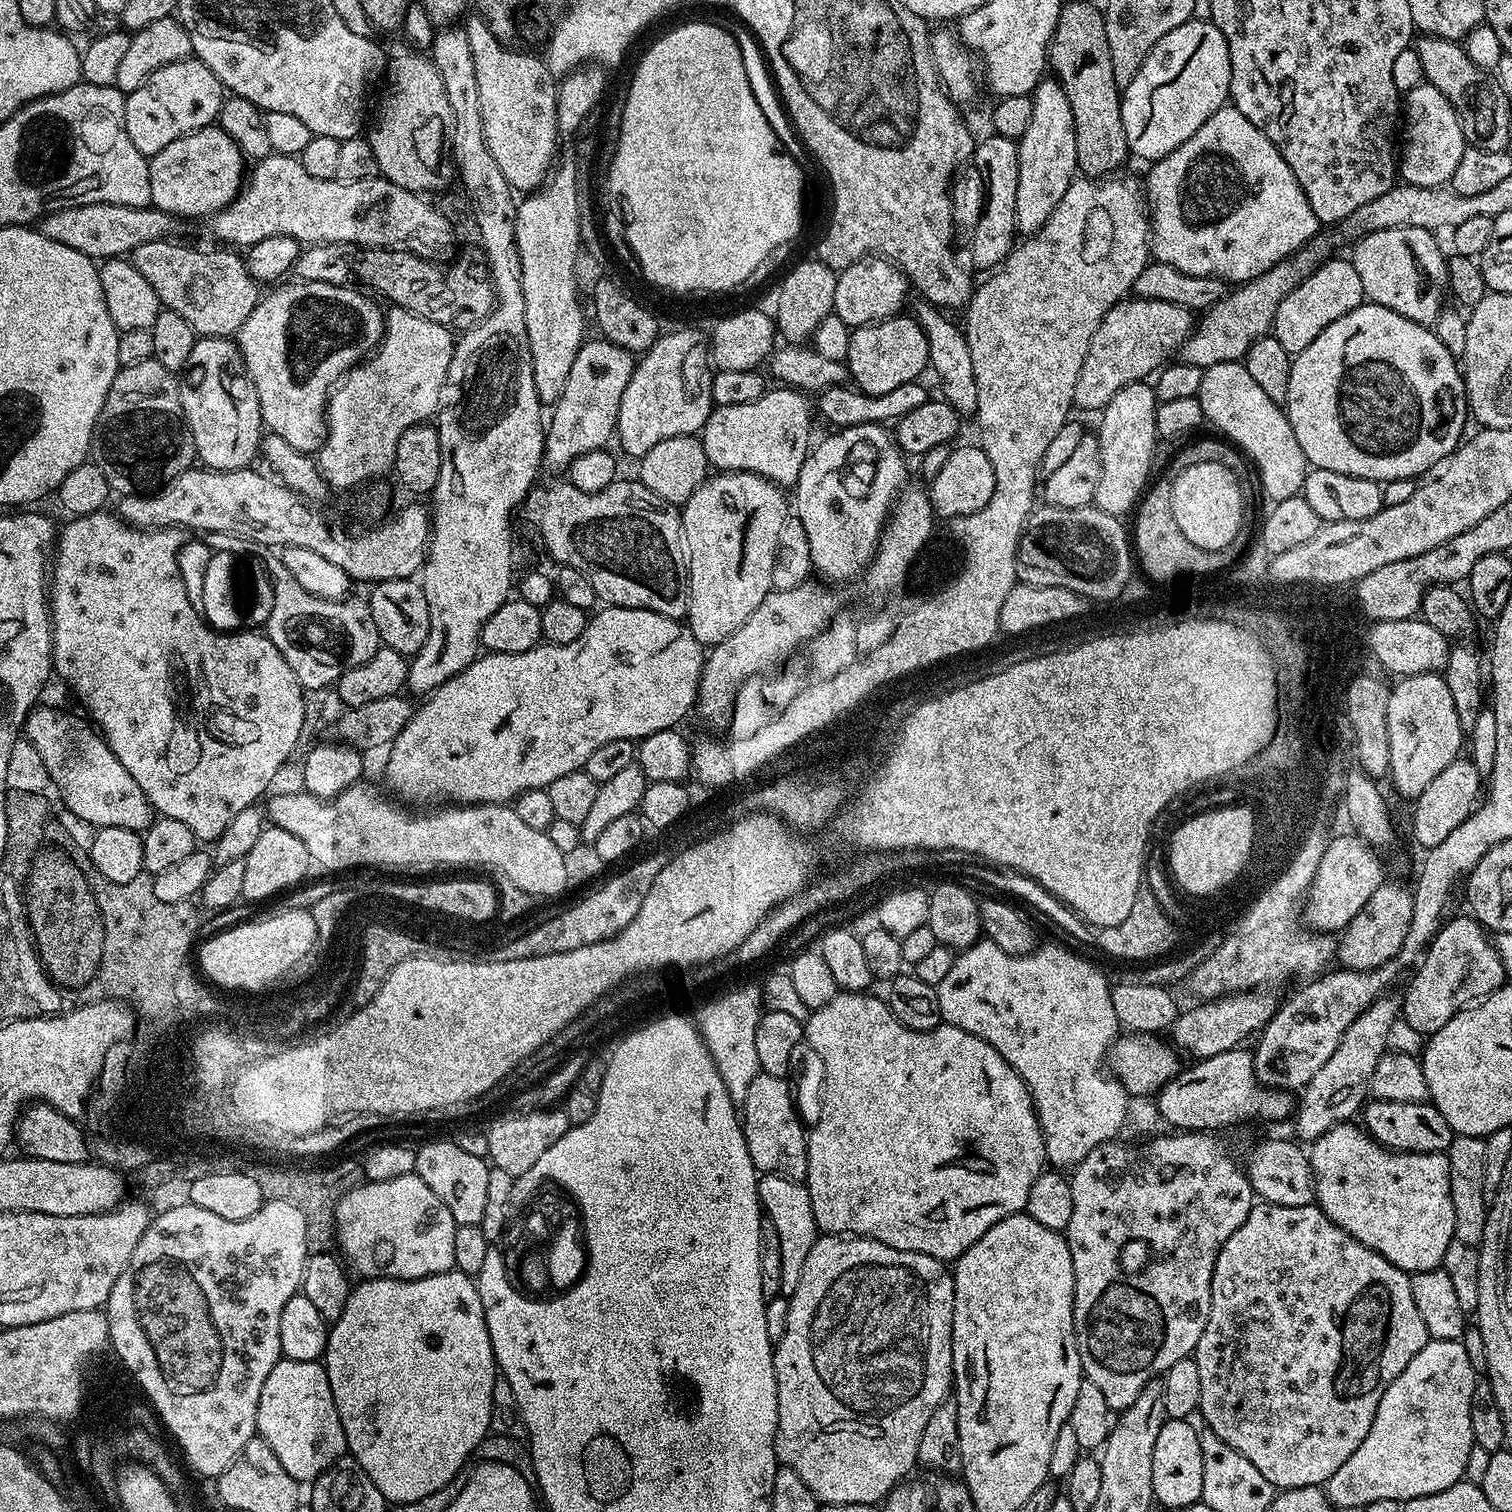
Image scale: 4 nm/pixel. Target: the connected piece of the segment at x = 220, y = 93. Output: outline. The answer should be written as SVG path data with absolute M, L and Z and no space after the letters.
M189 58L162 66L138 90L127 93L126 134L143 156L151 158L180 136L209 127L219 117L225 99L224 85L201 60Z

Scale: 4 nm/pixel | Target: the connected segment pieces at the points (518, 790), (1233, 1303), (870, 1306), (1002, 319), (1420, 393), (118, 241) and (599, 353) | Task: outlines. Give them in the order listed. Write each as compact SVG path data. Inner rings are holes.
M608 606L597 616L593 615L588 621L586 630L574 642L569 644L553 644L541 642L536 647L526 650L522 654L502 654L493 652L481 655L473 660L471 666L462 670L454 678L450 678L441 688L437 688L423 701L424 704L415 709L400 731L396 740L393 740L387 749L388 765L384 768L384 776L388 784L404 800L418 800L424 804L427 800L440 800L436 802L451 802L456 806L475 806L477 804L502 804L507 805L515 801L517 796L534 790L535 788L547 789L554 778L562 778L562 774L579 772L584 767L586 758L598 750L598 746L606 746L606 742L615 740L631 740L639 742L644 737L661 732L667 728L676 728L679 720L696 705L696 695L700 689L700 675L704 669L706 659L705 649L694 638L687 623L672 620L657 612L645 608L622 608Z
M1256 1202L1253 1203L1246 1222L1242 1222L1242 1226L1238 1226L1238 1230L1234 1230L1234 1234L1230 1234L1230 1238L1226 1238L1226 1242L1222 1246L1214 1266L1212 1293L1210 1294L1210 1318L1206 1322L1206 1330L1202 1330L1202 1338L1198 1338L1198 1346L1194 1353L1198 1374L1202 1381L1202 1398L1200 1399L1198 1412L1201 1417L1204 1415L1203 1423L1208 1429L1214 1434L1218 1434L1218 1438L1222 1438L1222 1442L1226 1442L1228 1446L1238 1450L1238 1454L1242 1454L1242 1458L1247 1458L1266 1477L1266 1482L1270 1482L1276 1489L1324 1486L1327 1485L1328 1479L1340 1469L1342 1462L1346 1462L1346 1458L1350 1458L1350 1454L1354 1454L1354 1450L1358 1450L1358 1446L1362 1446L1362 1438L1366 1438L1366 1434L1370 1434L1370 1426L1374 1422L1374 1414L1378 1410L1378 1402L1382 1402L1382 1394L1390 1386L1390 1382L1394 1382L1394 1378L1398 1378L1398 1374L1402 1374L1402 1370L1406 1370L1406 1366L1410 1363L1410 1358L1414 1358L1414 1354L1418 1354L1418 1350L1422 1350L1422 1346L1426 1346L1429 1339L1426 1324L1422 1322L1421 1316L1418 1315L1418 1306L1414 1306L1412 1277L1409 1273L1404 1272L1398 1266L1394 1266L1386 1258L1382 1258L1382 1254L1370 1250L1365 1244L1358 1242L1350 1234L1346 1234L1337 1224L1333 1224L1332 1219L1325 1215L1322 1209L1315 1203L1307 1204L1306 1206L1278 1206L1277 1204L1269 1204L1267 1202Z
M820 1234L820 1235L817 1235L817 1238L816 1238L816 1241L815 1241L815 1242L814 1242L814 1246L810 1246L810 1255L808 1255L808 1256L807 1256L807 1258L806 1258L806 1266L802 1266L802 1278L798 1278L798 1286L797 1286L797 1287L796 1287L796 1289L795 1289L795 1290L794 1290L794 1294L793 1294L793 1295L792 1295L792 1296L789 1296L789 1297L787 1297L787 1301L788 1301L788 1313L787 1313L787 1314L786 1314L786 1330L785 1330L785 1331L784 1331L784 1333L783 1333L783 1334L782 1334L782 1338L781 1338L781 1339L780 1339L780 1340L777 1340L777 1341L775 1341L775 1344L774 1344L774 1351L773 1351L773 1354L772 1354L772 1361L773 1361L773 1362L774 1362L774 1378L775 1378L775 1379L776 1379L776 1459L777 1459L777 1461L779 1461L779 1463L780 1463L780 1464L781 1464L781 1465L783 1465L783 1467L785 1467L785 1468L789 1468L789 1469L790 1469L790 1470L794 1470L794 1474L798 1474L798 1478L802 1478L802 1482L804 1482L804 1483L805 1483L805 1484L806 1484L806 1486L807 1486L807 1487L808 1487L808 1489L809 1489L809 1490L810 1490L810 1494L814 1494L814 1495L815 1495L815 1496L816 1496L816 1499L817 1499L817 1501L819 1501L819 1503L820 1503L820 1504L821 1504L821 1505L826 1505L826 1504L875 1504L875 1505L879 1505L879 1504L880 1504L880 1503L881 1503L881 1501L883 1501L883 1500L884 1500L884 1499L885 1499L885 1497L887 1497L887 1495L888 1495L888 1493L889 1493L889 1492L891 1492L891 1491L892 1491L892 1489L893 1489L893 1488L895 1488L895 1487L896 1487L896 1485L897 1485L897 1484L899 1484L899 1483L901 1483L901 1481L903 1481L903 1480L904 1480L904 1479L905 1479L905 1477L907 1477L907 1476L908 1476L908 1475L909 1475L909 1473L911 1473L911 1472L908 1472L908 1471L910 1471L910 1470L911 1470L911 1468L912 1468L912 1467L914 1467L914 1466L915 1466L915 1467L917 1467L917 1464L918 1464L918 1461L917 1461L917 1459L916 1459L916 1455L917 1455L917 1454L918 1454L918 1446L919 1446L919 1445L920 1445L920 1443L921 1443L921 1442L922 1442L922 1430L926 1430L926 1421L928 1421L928 1419L930 1419L930 1414L934 1414L934 1410L938 1410L938 1406L939 1406L939 1405L940 1405L940 1404L941 1404L941 1402L943 1402L943 1401L944 1401L944 1400L946 1400L946 1399L949 1399L949 1396L950 1396L950 1393L951 1393L951 1392L952 1392L952 1391L953 1391L953 1388L954 1388L954 1377L953 1377L953 1375L952 1375L952 1311L953 1311L953 1310L954 1310L954 1282L953 1282L953 1281L952 1281L952 1272L951 1272L951 1271L950 1271L950 1268L949 1268L949 1265L948 1265L948 1264L947 1264L947 1263L945 1263L945 1261L943 1261L943 1260L936 1260L936 1259L935 1259L935 1258L933 1258L933 1257L932 1257L932 1256L927 1256L927 1255L926 1255L926 1254L918 1254L918 1253L917 1253L917 1252L907 1252L907 1251L906 1251L906 1250L898 1250L898 1249L897 1249L897 1248L891 1248L891 1247L890 1247L890 1246L886 1246L886 1245L885 1245L885 1244L883 1244L883 1243L882 1243L882 1242L878 1242L878 1241L877 1241L877 1240L870 1240L870 1239L867 1239L867 1238L845 1238L845 1237L844 1237L844 1236L843 1236L843 1235L840 1235L840 1234Z
M1116 174L1111 178L1076 178L1062 194L1062 202L1050 214L1050 218L1040 229L1027 238L1021 239L1008 253L1002 267L993 271L984 285L977 287L969 298L962 315L962 331L970 346L970 362L974 366L974 378L978 382L978 406L974 420L980 423L979 447L984 449L986 458L990 458L992 468L1002 468L1002 478L1038 478L1041 475L1040 463L1042 454L1046 454L1046 446L1062 426L1069 423L1068 411L1073 411L1074 382L1078 382L1078 370L1082 370L1082 362L1086 358L1086 350L1090 350L1090 338L1094 338L1094 330L1106 318L1113 306L1119 304L1132 292L1138 274L1150 262L1150 216L1142 199L1142 184L1131 180L1125 174Z
M1371 302L1359 304L1350 314L1338 318L1338 322L1330 322L1330 326L1326 326L1326 330L1322 330L1322 334L1318 334L1318 338L1314 338L1314 342L1310 342L1310 346L1306 346L1306 350L1295 353L1290 370L1290 394L1286 413L1289 424L1294 430L1294 437L1302 448L1302 454L1312 468L1325 468L1334 470L1338 474L1357 476L1377 482L1423 477L1425 475L1423 472L1427 468L1447 461L1448 457L1460 447L1462 437L1465 435L1465 433L1463 434L1464 423L1469 423L1470 420L1468 394L1464 391L1462 368L1457 357L1452 356L1450 350L1442 344L1431 327L1415 324L1410 318L1406 318L1386 306Z
M79 204L41 216L38 231L54 242L62 242L62 246L70 246L70 250L91 256L93 261L103 262L109 258L127 257L144 242L165 239L172 224L173 217L155 206L131 208L117 204Z
M603 338L595 339L585 339L580 345L578 358L570 366L566 390L562 390L562 398L551 409L552 421L549 419L546 424L543 463L556 472L563 473L580 455L603 449L611 436L613 439L622 394L626 394L626 386L636 369L633 353Z

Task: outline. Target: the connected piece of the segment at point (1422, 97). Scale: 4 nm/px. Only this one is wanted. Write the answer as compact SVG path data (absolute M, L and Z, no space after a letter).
M1419 84L1405 95L1405 122L1406 146L1402 148L1400 158L1401 179L1423 188L1441 187L1449 183L1466 147L1460 120L1449 100L1433 84Z

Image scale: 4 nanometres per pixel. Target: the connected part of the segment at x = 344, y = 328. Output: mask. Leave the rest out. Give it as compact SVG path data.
M293 279L293 284L289 282L281 283L279 286L273 287L272 292L265 295L254 306L254 310L250 314L250 318L246 318L246 322L238 333L238 347L242 358L246 375L252 381L254 390L258 394L258 402L260 403L260 419L263 427L267 429L271 435L282 438L294 450L305 454L319 453L320 447L324 445L324 439L328 437L328 421L326 419L326 409L328 407L328 397L333 388L344 379L344 375L357 364L368 359L377 348L380 347L381 340L384 339L384 325L386 323L385 313L380 313L380 308L371 300L371 295L365 294L359 287L345 286L342 284L327 284L326 282L314 282L313 280Z

